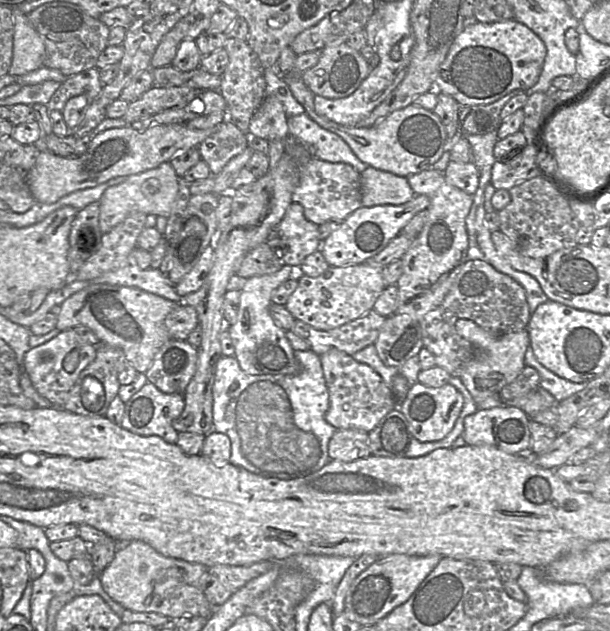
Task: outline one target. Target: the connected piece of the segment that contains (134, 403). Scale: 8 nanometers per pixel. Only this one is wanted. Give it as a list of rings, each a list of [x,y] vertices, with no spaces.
[[[147,381],[141,389],[124,403],[124,414],[120,426],[132,433],[142,436],[157,435],[168,443],[176,444],[178,432],[173,428],[172,421],[176,419],[184,408],[184,394],[163,393],[151,382]]]

